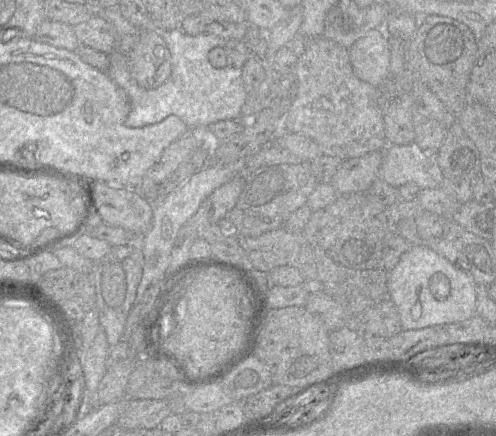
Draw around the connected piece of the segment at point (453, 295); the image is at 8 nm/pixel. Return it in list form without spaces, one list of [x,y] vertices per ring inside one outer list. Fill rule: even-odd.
[[[410,245],[397,265],[388,272],[388,297],[395,304],[403,330],[418,330],[435,325],[465,321],[476,314],[476,283],[473,278],[425,245]]]

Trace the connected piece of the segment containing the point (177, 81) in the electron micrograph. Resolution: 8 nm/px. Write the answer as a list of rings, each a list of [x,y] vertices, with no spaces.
[[[181,29],[161,31],[171,54],[172,72],[159,87],[145,89],[138,85],[130,72],[129,56],[114,50],[109,54],[109,77],[126,93],[130,111],[125,125],[141,128],[159,123],[170,115],[180,118],[191,130],[205,130],[221,120],[240,120],[247,92],[242,80],[242,69],[214,68],[209,60],[211,49],[224,47],[227,40],[214,34],[188,35]]]

